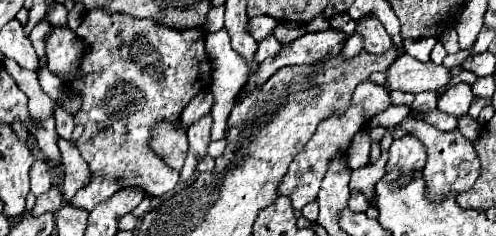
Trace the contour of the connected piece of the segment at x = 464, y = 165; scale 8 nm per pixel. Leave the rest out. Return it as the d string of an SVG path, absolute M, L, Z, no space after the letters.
M408 115L408 117L404 117L402 123L398 123L394 127L392 135L394 135L394 139L400 139L404 135L414 135L426 147L428 159L422 169L422 177L426 181L426 191L428 191L426 197L428 199L442 201L452 193L468 191L474 185L474 181L478 179L478 173L480 173L478 155L474 151L474 145L466 137L462 137L460 131L440 131L434 125L426 123L424 119L416 119L416 117Z

